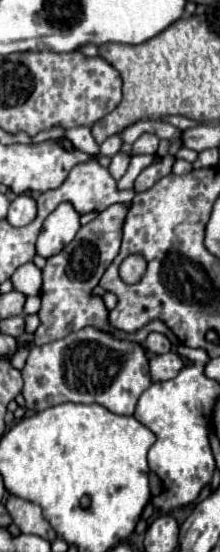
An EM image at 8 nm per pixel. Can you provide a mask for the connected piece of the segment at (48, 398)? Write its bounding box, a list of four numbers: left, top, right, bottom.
[21,327,151,415]

